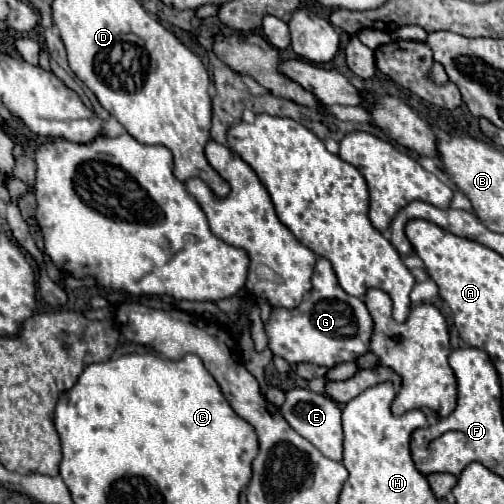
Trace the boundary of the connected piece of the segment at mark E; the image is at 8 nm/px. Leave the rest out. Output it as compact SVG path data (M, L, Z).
M292 388L286 392L286 400L280 406L280 412L284 420L308 442L312 442L326 458L330 460L342 460L342 410L336 400L332 400L328 394L316 394L310 388Z

